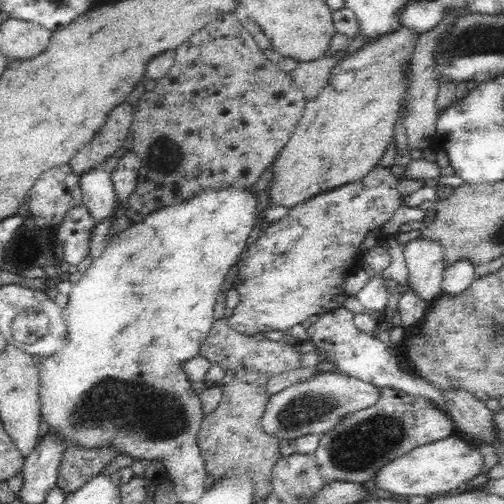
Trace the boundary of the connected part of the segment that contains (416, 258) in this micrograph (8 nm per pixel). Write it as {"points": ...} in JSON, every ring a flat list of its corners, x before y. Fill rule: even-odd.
{"points":[[416,239,404,245,403,253,409,273,409,286,426,304,442,295,445,274,444,247,432,240]]}

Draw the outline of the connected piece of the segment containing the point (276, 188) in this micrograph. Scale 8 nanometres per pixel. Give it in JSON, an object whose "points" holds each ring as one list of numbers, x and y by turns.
{"points":[[400,26,336,63,318,96,305,104,290,140,273,162,273,179,267,188,272,207,292,209,320,193,356,182,364,178,372,168,380,166,380,158,386,146,393,142,394,126,398,122,400,110,409,97,406,93,409,85,404,84,402,70,411,64,418,36,416,31]]}

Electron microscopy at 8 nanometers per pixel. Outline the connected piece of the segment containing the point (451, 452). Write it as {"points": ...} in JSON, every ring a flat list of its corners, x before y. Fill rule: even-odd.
{"points":[[450,435,412,448,404,456,390,460,376,474,374,480,379,488,398,496,430,496,430,494,448,494,464,492,468,482,483,474,484,461,480,448,471,444,462,435]]}

